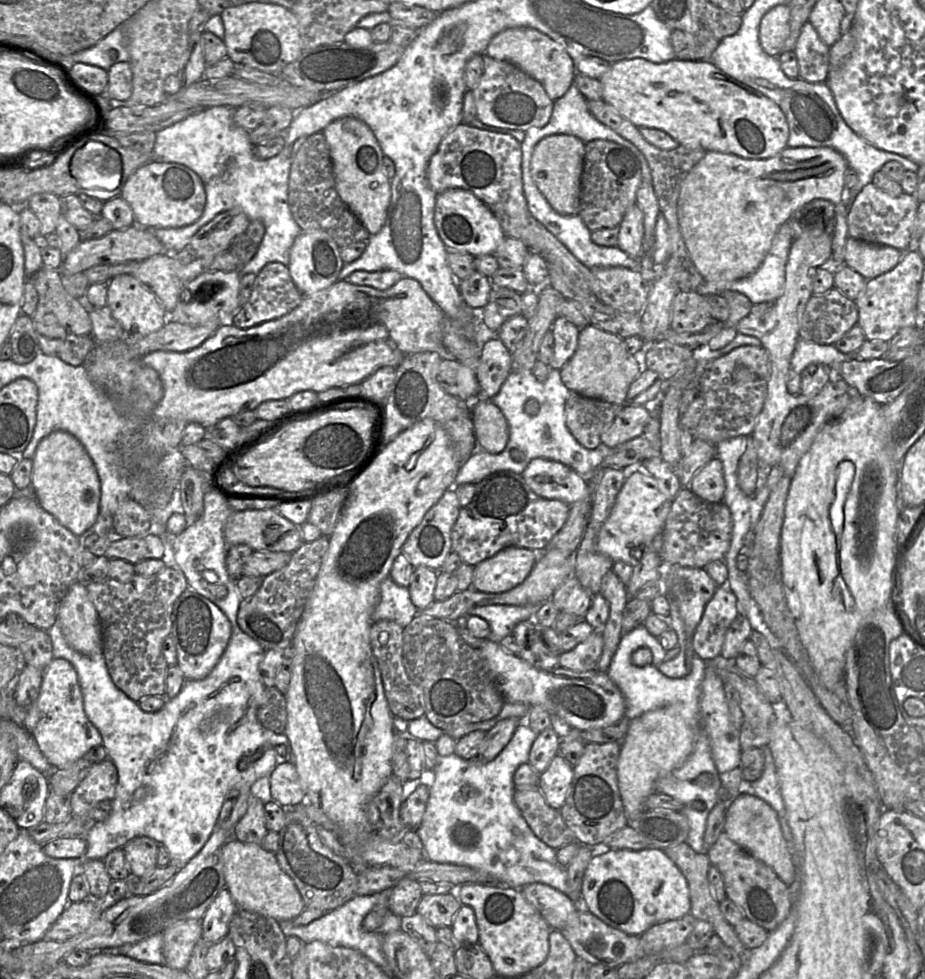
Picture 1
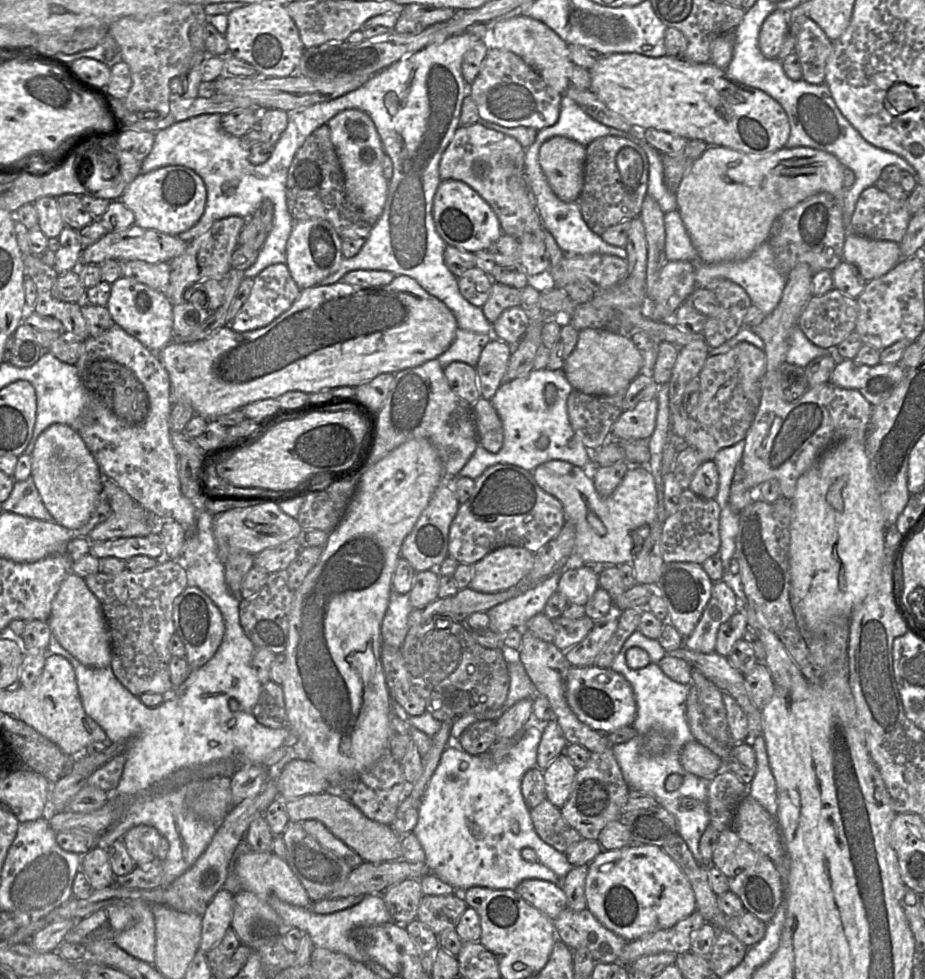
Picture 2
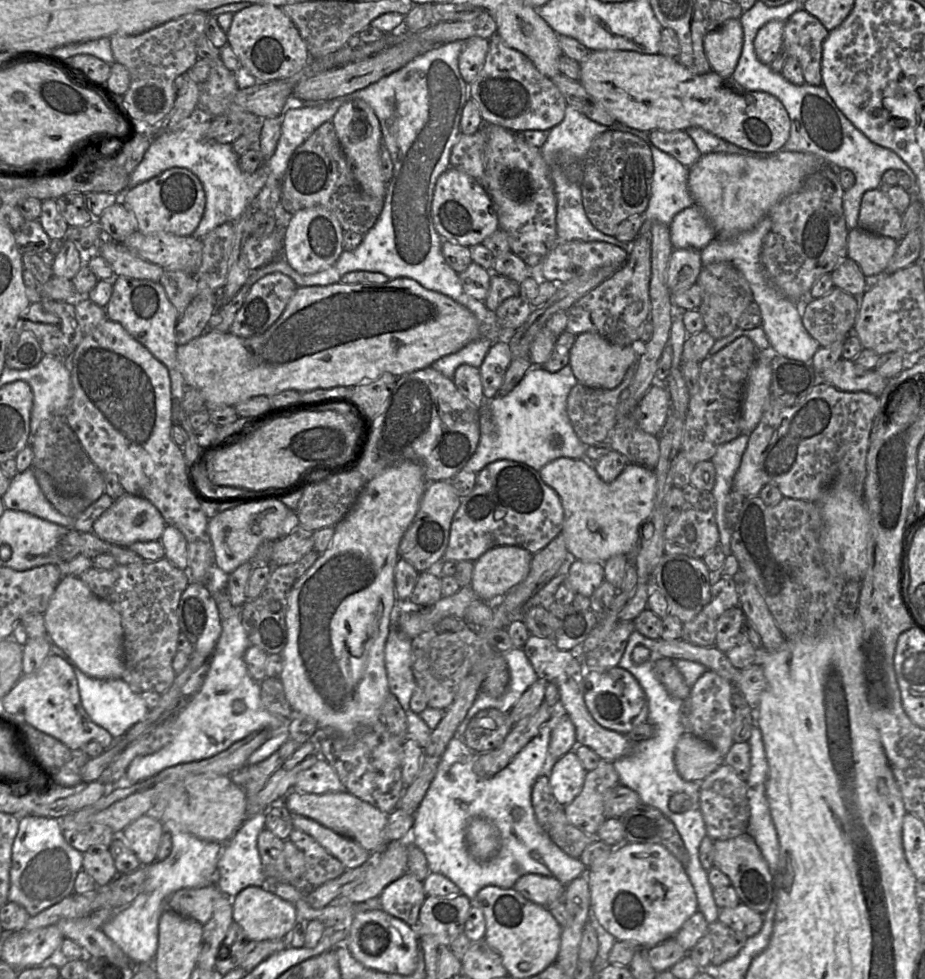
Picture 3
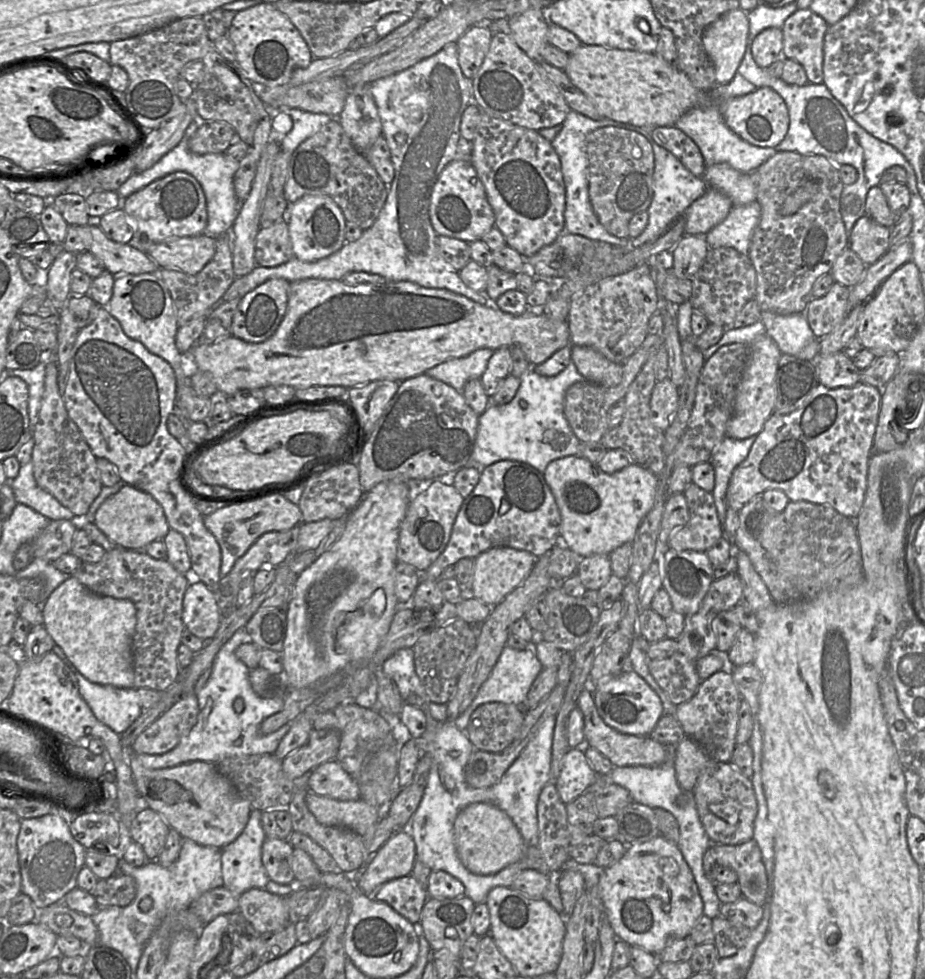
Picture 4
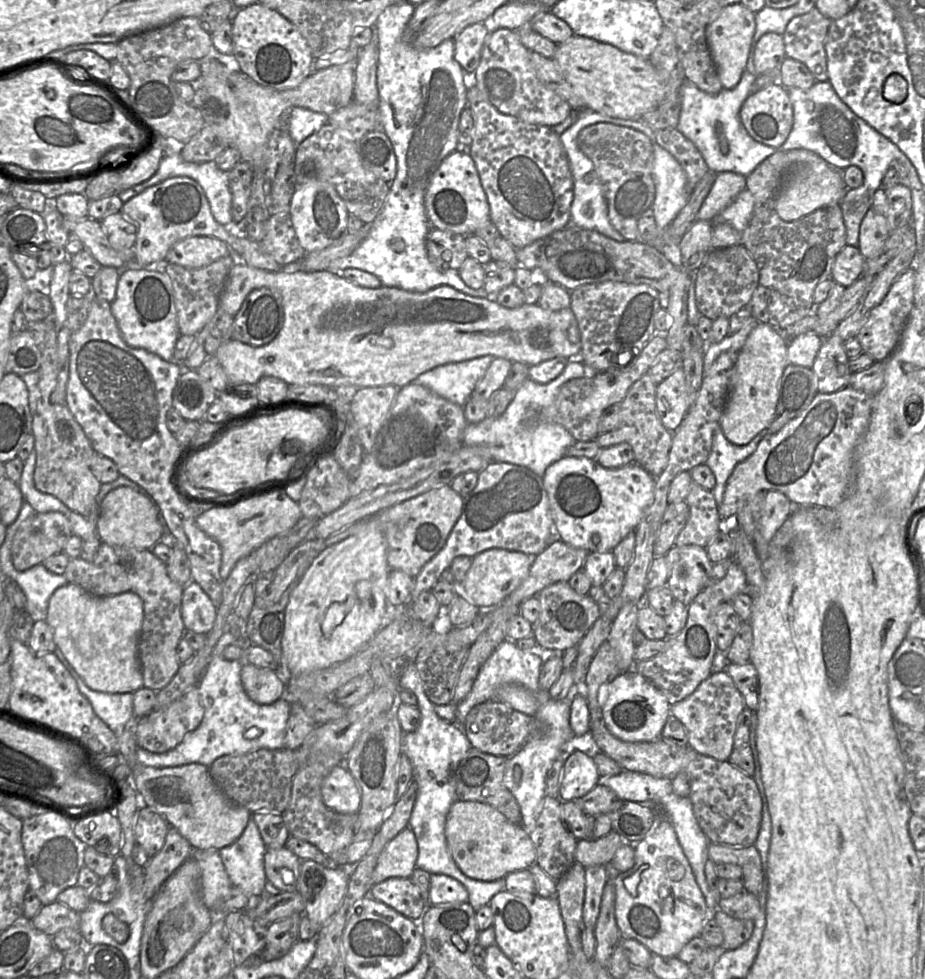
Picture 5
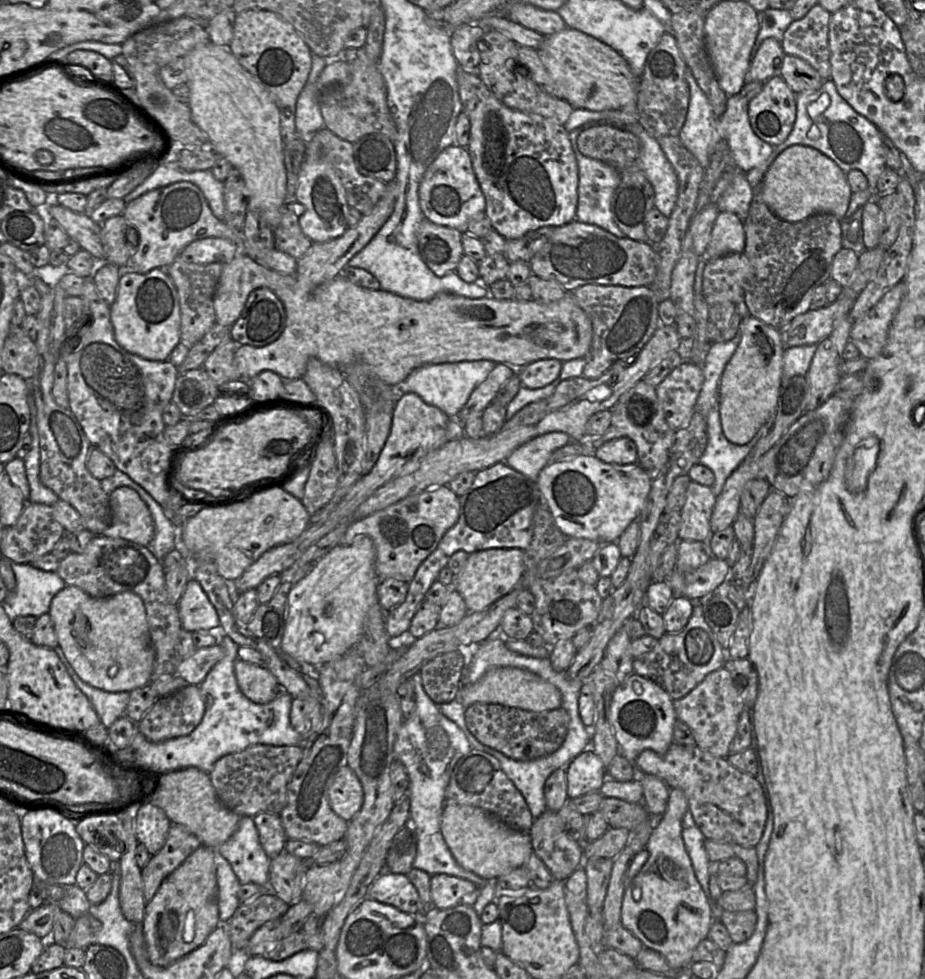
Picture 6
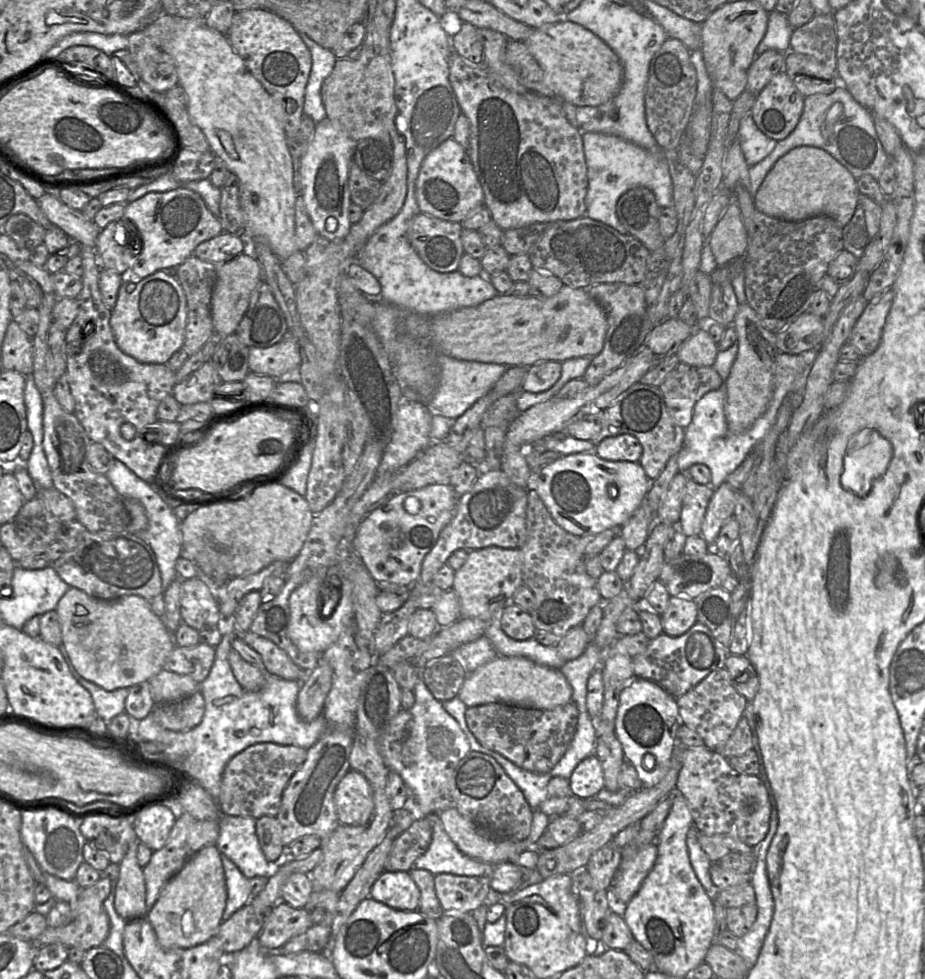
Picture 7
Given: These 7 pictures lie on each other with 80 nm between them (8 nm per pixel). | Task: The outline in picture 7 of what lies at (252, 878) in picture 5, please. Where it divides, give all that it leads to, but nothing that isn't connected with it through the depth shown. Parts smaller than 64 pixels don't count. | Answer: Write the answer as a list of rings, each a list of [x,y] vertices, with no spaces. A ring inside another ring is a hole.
[[[221,814],[216,847],[249,880],[255,877],[268,880],[275,866],[266,860],[262,852],[256,834],[256,819],[253,817]]]

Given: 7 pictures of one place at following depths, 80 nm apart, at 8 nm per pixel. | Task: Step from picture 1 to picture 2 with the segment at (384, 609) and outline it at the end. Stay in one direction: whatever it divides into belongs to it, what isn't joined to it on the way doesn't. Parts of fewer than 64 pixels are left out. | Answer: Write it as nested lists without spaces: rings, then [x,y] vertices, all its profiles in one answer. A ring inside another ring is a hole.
[[[392,590],[381,624],[382,643],[401,648],[409,629],[408,616],[412,610],[408,593]]]

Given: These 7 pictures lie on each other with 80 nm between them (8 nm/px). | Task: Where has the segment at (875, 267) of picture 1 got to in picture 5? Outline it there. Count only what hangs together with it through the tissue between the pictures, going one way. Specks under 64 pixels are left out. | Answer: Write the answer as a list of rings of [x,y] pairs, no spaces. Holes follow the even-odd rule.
[[[872,207],[864,216],[859,230],[858,249],[865,259],[875,257],[890,236],[887,219]]]

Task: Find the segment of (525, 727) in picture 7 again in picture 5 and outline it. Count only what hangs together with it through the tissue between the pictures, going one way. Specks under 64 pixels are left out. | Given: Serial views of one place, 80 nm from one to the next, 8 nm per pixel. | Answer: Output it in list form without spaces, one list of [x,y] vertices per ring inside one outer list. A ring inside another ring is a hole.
[[[489,700],[474,706],[465,720],[465,734],[473,748],[496,756],[511,757],[540,730],[535,716],[517,711],[509,705]]]

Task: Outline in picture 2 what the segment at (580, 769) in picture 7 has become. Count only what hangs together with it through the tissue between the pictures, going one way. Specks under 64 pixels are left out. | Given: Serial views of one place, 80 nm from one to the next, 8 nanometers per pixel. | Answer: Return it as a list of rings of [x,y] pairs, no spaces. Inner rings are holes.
[[[564,753],[544,770],[546,799],[558,808],[568,800],[578,769]]]

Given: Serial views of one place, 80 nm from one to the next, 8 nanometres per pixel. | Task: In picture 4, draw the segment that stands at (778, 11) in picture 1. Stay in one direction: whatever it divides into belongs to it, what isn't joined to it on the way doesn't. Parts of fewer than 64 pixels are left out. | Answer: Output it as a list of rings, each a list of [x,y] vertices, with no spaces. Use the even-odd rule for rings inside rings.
[[[779,28],[762,30],[752,42],[752,57],[760,68],[767,68],[783,56],[783,33]]]

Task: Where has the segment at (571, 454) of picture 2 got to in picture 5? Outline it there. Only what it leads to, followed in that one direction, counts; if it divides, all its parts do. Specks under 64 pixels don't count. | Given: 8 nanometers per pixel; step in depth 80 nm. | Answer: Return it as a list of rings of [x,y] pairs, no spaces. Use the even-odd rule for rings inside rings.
[[[579,358],[569,359],[562,373],[554,380],[539,384],[527,378],[517,389],[514,399],[505,412],[496,418],[486,417],[479,423],[468,424],[463,434],[463,444],[466,446],[484,446],[490,449],[492,462],[505,462],[526,467],[542,477],[546,469],[557,460],[566,456],[567,450],[576,442],[571,433],[555,422],[555,400],[563,384],[571,379],[585,377],[589,373]]]

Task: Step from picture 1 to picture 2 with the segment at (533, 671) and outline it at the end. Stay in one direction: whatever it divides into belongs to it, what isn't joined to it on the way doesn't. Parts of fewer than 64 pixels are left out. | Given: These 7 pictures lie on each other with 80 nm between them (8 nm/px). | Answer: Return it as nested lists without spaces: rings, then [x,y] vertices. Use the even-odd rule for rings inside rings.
[[[571,667],[566,681],[566,699],[576,716],[591,728],[609,733],[631,726],[637,715],[633,688],[628,680],[611,668]]]

